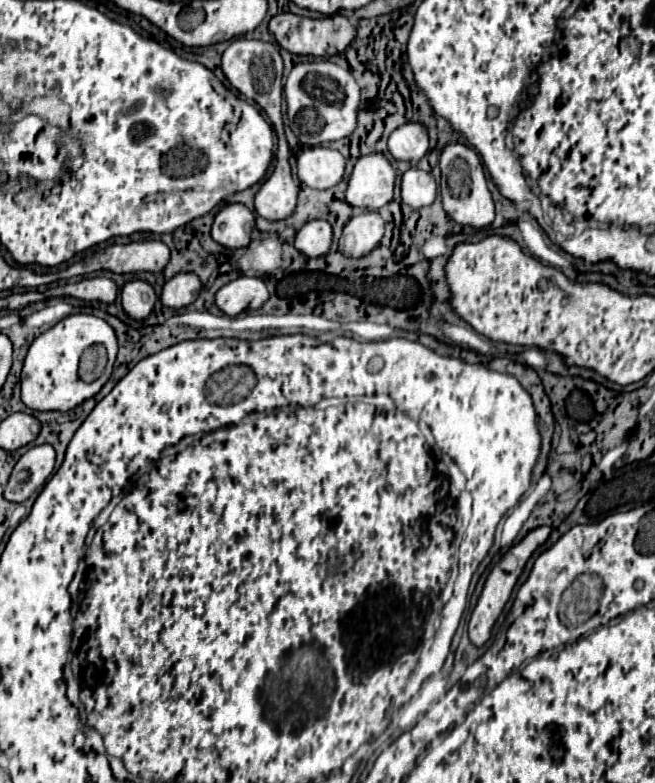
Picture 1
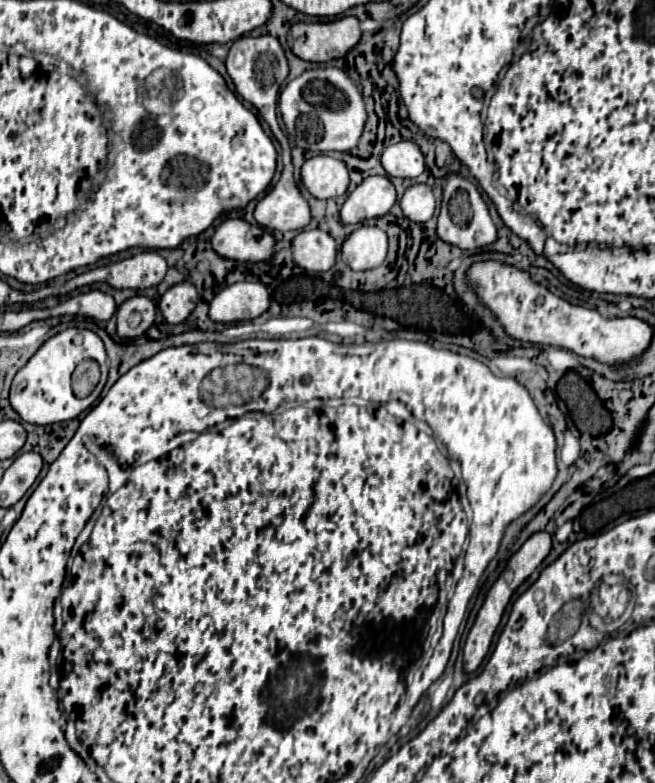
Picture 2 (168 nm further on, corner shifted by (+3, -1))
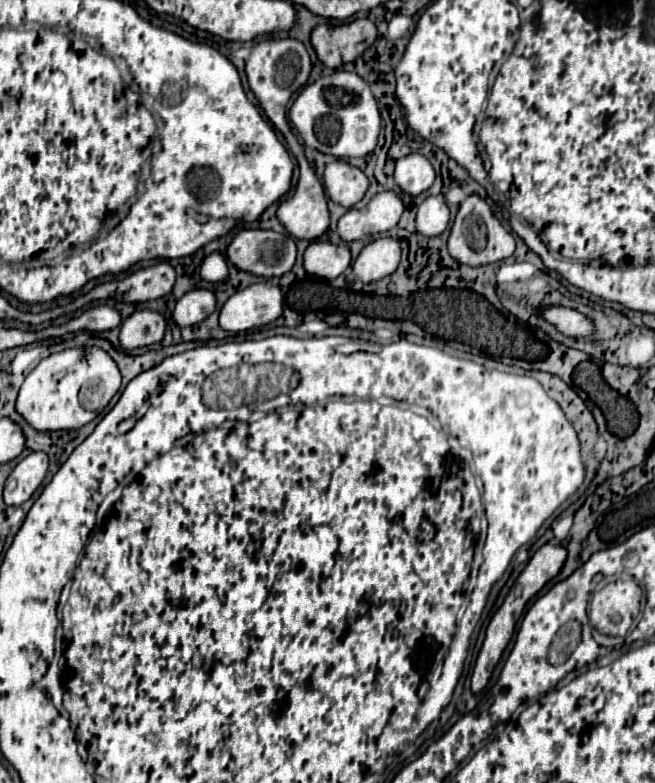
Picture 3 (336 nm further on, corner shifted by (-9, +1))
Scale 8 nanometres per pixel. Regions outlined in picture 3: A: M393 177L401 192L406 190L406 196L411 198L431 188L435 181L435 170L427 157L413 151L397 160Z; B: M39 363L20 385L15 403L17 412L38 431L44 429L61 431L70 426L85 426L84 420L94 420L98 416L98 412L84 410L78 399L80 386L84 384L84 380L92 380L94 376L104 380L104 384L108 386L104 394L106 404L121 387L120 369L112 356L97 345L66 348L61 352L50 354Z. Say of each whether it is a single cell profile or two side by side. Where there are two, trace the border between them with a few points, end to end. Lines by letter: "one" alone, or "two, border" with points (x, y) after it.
A: one
B: one

